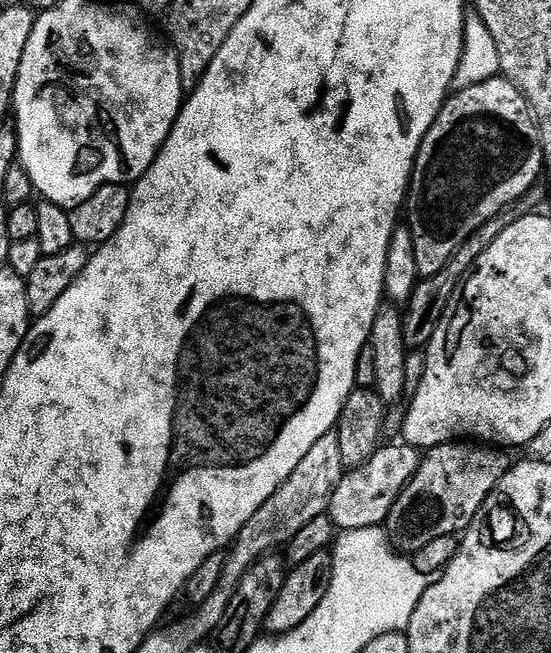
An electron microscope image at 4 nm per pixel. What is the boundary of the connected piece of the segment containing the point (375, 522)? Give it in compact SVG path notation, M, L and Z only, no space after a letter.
M407 442L385 443L365 464L345 471L328 501L327 515L340 530L379 528L385 523L402 490L414 478L422 459L421 449Z

